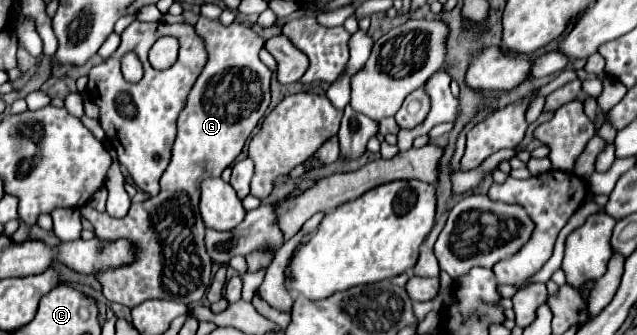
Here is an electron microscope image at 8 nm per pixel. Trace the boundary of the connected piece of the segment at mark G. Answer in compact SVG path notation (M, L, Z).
M201 17L195 25L197 35L205 41L207 49L207 63L195 81L185 107L181 109L181 115L177 117L177 139L173 143L173 155L171 163L167 165L163 177L161 177L161 193L157 197L149 197L143 203L133 203L129 213L121 219L109 217L107 213L99 213L93 207L85 205L81 207L81 215L91 221L95 227L95 235L105 241L113 239L129 239L135 245L139 245L137 261L127 267L119 267L117 271L109 269L97 279L103 285L103 295L111 303L121 303L127 307L135 307L147 299L173 299L181 301L185 305L199 303L211 283L211 257L205 251L205 225L199 215L199 185L207 177L219 177L225 167L229 167L237 155L241 153L245 139L251 135L259 119L265 115L269 107L269 81L271 71L269 67L259 59L259 49L263 47L265 39L255 33L251 27L245 27L241 23L231 23L229 27L221 25L221 21L211 21Z

